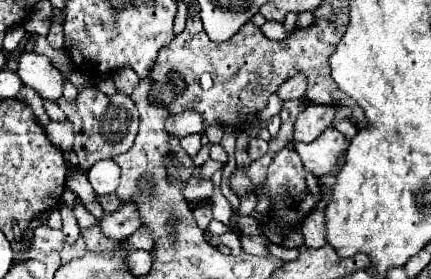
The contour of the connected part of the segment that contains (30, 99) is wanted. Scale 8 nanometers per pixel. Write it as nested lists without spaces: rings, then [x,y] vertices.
[[[23,84],[16,98],[22,100],[33,109],[36,119],[43,127],[50,123],[50,119],[43,107],[43,99],[34,89]]]

